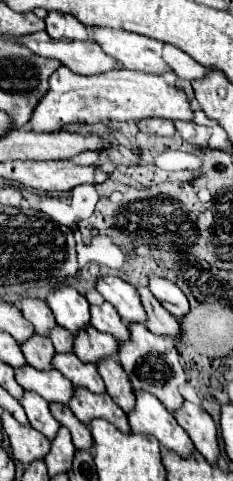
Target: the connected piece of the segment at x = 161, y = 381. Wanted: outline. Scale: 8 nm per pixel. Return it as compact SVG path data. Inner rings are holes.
M128 323L128 329L130 329L130 337L128 337L128 341L120 343L118 361L124 367L124 371L128 373L132 387L136 391L152 393L154 397L158 397L164 403L164 407L168 411L176 411L184 401L178 387L182 383L186 383L186 375L180 365L180 359L178 359L180 355L174 347L174 341L170 337L168 339L156 337L142 323Z

